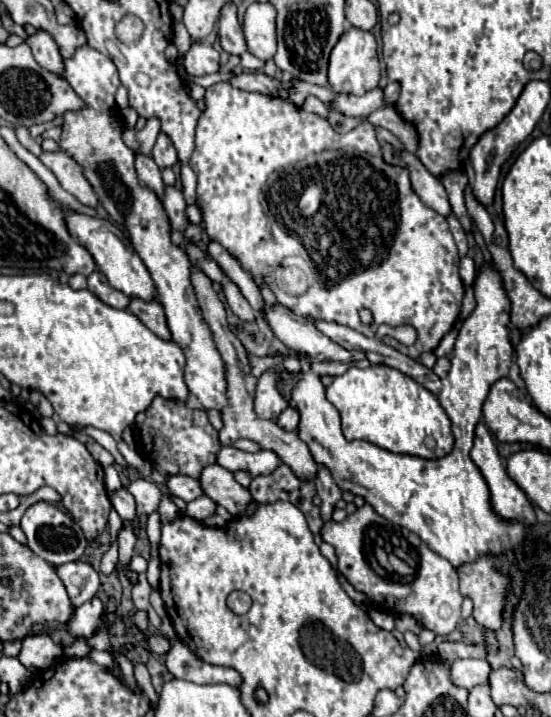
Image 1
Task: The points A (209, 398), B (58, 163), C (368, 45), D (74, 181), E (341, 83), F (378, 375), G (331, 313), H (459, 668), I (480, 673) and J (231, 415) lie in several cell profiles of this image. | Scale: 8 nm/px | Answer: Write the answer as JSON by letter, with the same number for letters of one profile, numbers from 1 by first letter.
{"A":1,"B":2,"C":3,"D":2,"E":3,"F":4,"G":5,"H":6,"I":6,"J":7}

